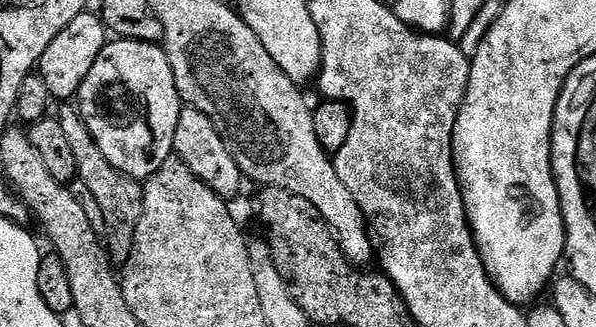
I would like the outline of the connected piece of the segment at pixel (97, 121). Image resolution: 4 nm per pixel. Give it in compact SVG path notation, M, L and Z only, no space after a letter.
M111 39L104 46L100 58L96 58L96 66L88 70L88 78L84 78L76 97L76 107L100 154L108 158L108 162L117 172L145 182L175 155L176 122L180 122L184 105L176 90L176 78L172 74L165 47L139 40Z

